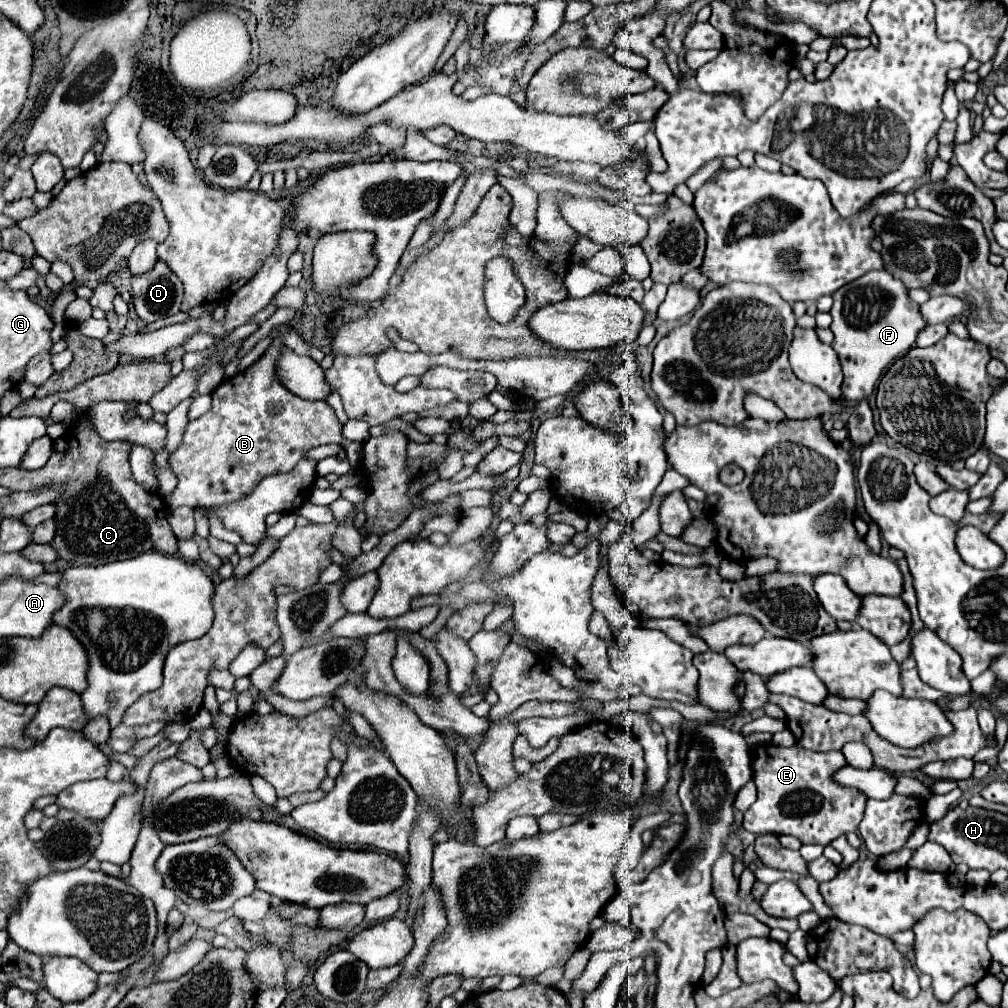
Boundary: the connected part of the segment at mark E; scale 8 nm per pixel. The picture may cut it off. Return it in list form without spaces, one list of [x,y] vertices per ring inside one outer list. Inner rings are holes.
[[[760,744],[750,748],[758,800],[744,814],[744,828],[754,834],[790,834],[802,844],[828,846],[834,838],[856,832],[862,822],[866,796],[856,788],[834,782],[834,774],[848,766],[842,752],[812,752],[794,744],[790,748]]]

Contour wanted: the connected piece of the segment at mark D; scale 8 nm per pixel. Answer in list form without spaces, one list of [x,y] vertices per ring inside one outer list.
[[[158,260],[152,270],[132,274],[132,298],[138,316],[144,322],[154,322],[180,312],[182,282],[166,262]]]

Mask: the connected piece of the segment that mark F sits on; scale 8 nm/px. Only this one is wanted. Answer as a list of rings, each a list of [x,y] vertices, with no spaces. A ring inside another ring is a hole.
[[[886,270],[868,272],[844,288],[838,288],[832,298],[834,306],[830,310],[830,330],[834,332],[832,348],[838,352],[844,370],[842,396],[846,400],[860,402],[872,394],[886,366],[892,364],[898,356],[904,356],[910,346],[916,346],[918,330],[926,326],[926,320],[922,320],[918,304],[908,298],[908,288]],[[882,302],[886,308],[882,308]]]

